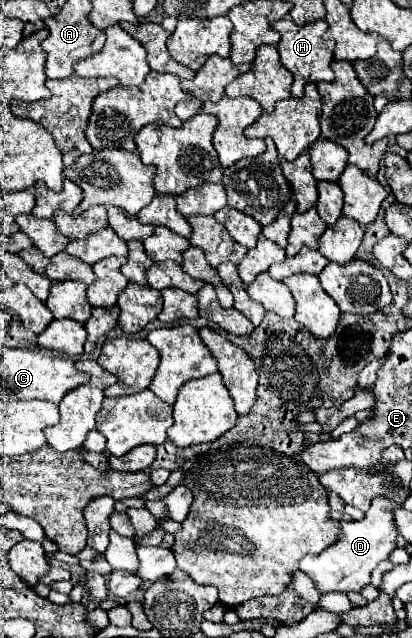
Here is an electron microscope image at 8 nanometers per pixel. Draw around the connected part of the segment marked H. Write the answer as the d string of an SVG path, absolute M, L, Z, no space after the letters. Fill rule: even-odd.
M279 19L271 27L277 33L281 33L281 41L279 41L277 49L279 49L281 63L293 73L293 79L295 79L293 87L291 87L293 97L301 97L303 95L303 87L307 83L319 83L319 81L331 81L331 79L335 79L331 67L329 67L331 61L333 61L335 41L333 39L323 39L323 35L327 31L327 23L325 21L295 25L291 19Z

